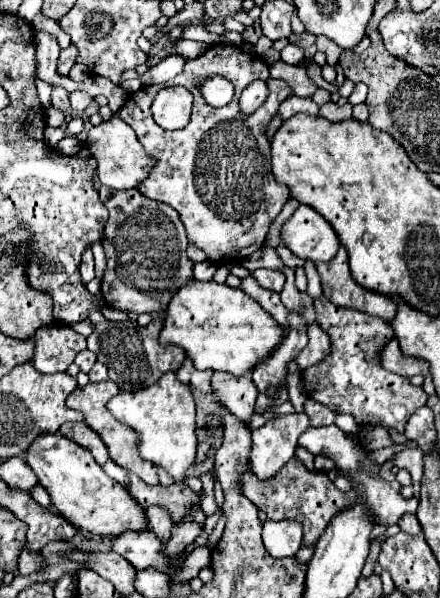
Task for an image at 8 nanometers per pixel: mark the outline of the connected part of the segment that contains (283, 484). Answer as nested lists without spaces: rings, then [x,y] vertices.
[[[291,457],[281,469],[281,473],[273,477],[273,481],[257,481],[247,461],[245,473],[239,477],[237,487],[251,503],[255,503],[261,511],[265,511],[269,519],[297,519],[301,525],[305,525],[303,543],[315,543],[319,535],[325,531],[331,517],[355,499],[355,495],[339,491],[325,473],[307,469],[303,461],[299,461],[297,457]]]

